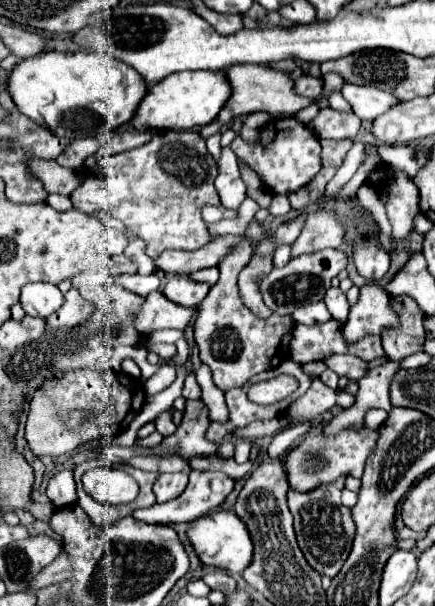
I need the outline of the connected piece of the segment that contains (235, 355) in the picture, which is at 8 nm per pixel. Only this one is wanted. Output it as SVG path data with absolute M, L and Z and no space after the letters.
M243 244L243 248L235 248L235 252L231 252L231 256L219 264L221 276L217 284L211 286L203 304L199 304L199 314L193 326L199 358L211 368L213 382L223 392L243 386L251 376L271 370L289 358L287 344L291 342L293 318L271 314L267 320L261 320L241 302L237 276L247 266L251 256L251 244Z

